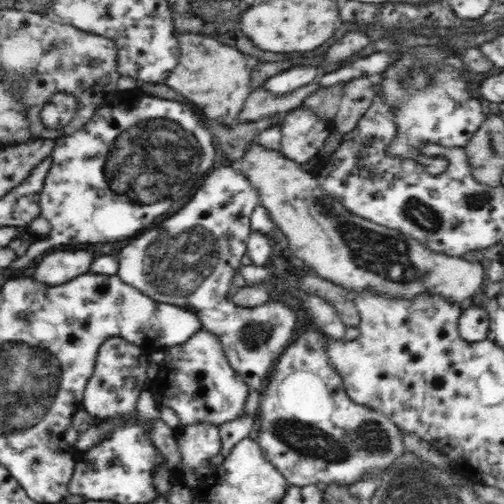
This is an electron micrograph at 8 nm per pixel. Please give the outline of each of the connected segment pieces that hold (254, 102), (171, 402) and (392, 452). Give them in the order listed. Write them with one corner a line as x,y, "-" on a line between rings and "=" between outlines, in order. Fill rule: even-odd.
315,81
298,88
296,92
290,92
289,95
272,96
270,92
260,87
247,97
242,111
238,114
238,122
257,122
281,113
288,113
300,107
310,94
323,88
318,81
=
201,328
186,342
167,347
167,352
157,376
163,388
155,388
152,391
159,409
172,408
180,424
209,421
212,424
223,425
229,420
241,418
245,411
249,388
229,364
220,339
215,334
=
304,330
303,334
299,334
282,352
281,358
276,362
276,366
269,374
267,385
262,391
259,400
259,410
256,414
256,427
253,433
254,439
260,445
265,459
284,476
289,485
292,486
330,486
330,484
338,484
343,486
351,486
364,478
366,474
376,474
380,476
380,472
384,471
386,467
389,467
394,459
397,459
406,448
402,443
401,432
392,420
387,415
383,415
380,411
370,409
370,407
364,407
360,403
355,403
346,395
346,389
344,389
344,383
342,383
342,377
338,374
338,371
334,371
334,366
329,362
328,353
328,335
324,332
315,332
312,330

